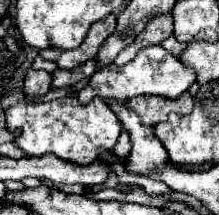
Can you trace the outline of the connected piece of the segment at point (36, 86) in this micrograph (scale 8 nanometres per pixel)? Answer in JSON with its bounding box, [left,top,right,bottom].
[24,70,52,96]

